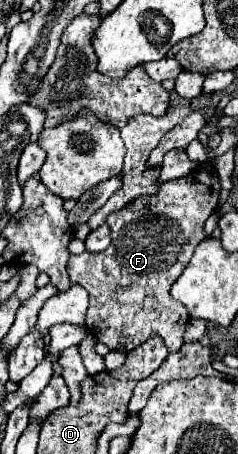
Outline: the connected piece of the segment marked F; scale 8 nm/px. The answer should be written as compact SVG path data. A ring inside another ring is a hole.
M198 166L188 176L164 182L160 194L154 196L154 200L132 200L126 208L112 212L106 218L106 224L112 230L112 242L104 252L98 254L82 252L78 256L70 256L68 260L70 284L80 284L82 288L88 290L90 296L86 328L92 336L104 342L110 350L118 352L130 352L152 336L160 336L168 352L180 350L184 328L188 324L188 312L184 304L172 300L170 288L190 262L198 242L204 240L204 222L218 206L218 198L220 198L218 172L214 170L214 166Z

